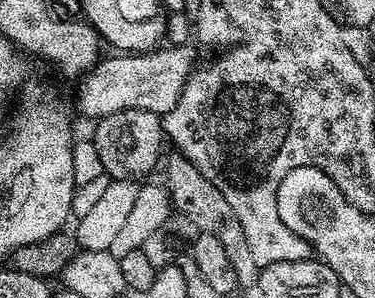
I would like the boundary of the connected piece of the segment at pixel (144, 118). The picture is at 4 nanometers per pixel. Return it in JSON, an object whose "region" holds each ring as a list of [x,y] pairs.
{"region":[[[132,108],[124,112],[112,112],[108,116],[97,119],[92,141],[100,156],[103,171],[111,179],[128,178],[142,180],[145,174],[154,170],[154,165],[163,157],[162,119],[152,112],[144,112],[140,108]]]}

